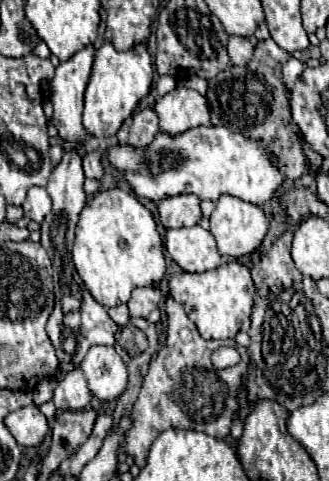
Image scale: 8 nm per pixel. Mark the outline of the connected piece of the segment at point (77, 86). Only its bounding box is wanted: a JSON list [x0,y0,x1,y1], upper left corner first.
[51,45,97,147]

